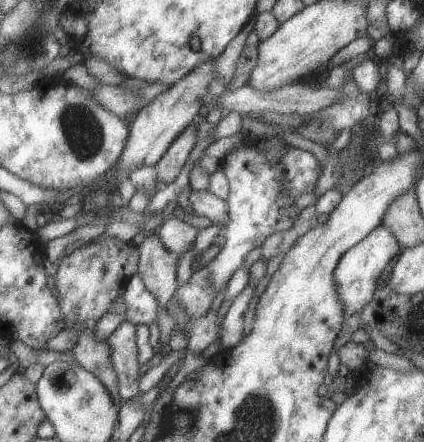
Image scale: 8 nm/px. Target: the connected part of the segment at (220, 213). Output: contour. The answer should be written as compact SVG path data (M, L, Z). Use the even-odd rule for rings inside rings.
M188 188L188 202L196 216L202 216L210 221L211 225L228 225L228 209L226 201L215 197L209 192L197 191Z

